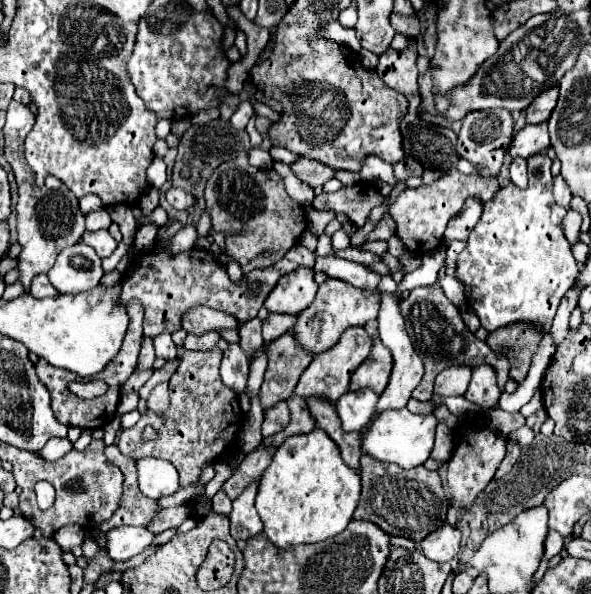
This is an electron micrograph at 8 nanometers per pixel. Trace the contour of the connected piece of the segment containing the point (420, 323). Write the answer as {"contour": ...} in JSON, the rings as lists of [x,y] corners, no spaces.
{"contour":[[[423,286],[423,288],[413,288],[409,294],[409,308],[405,310],[405,328],[409,338],[413,340],[413,348],[417,350],[417,354],[421,356],[423,364],[425,364],[425,376],[421,380],[421,384],[413,390],[413,398],[425,402],[427,398],[431,398],[433,394],[433,382],[435,376],[449,366],[481,366],[481,364],[489,364],[491,368],[495,368],[497,372],[497,384],[503,390],[505,382],[509,380],[509,360],[499,354],[493,352],[483,340],[477,340],[467,326],[463,324],[459,310],[445,298],[441,286]]]}

